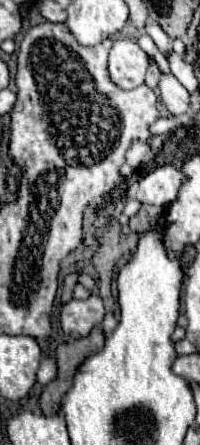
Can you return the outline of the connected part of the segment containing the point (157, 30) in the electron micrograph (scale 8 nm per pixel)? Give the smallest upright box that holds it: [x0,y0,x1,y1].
[144,22,172,54]

